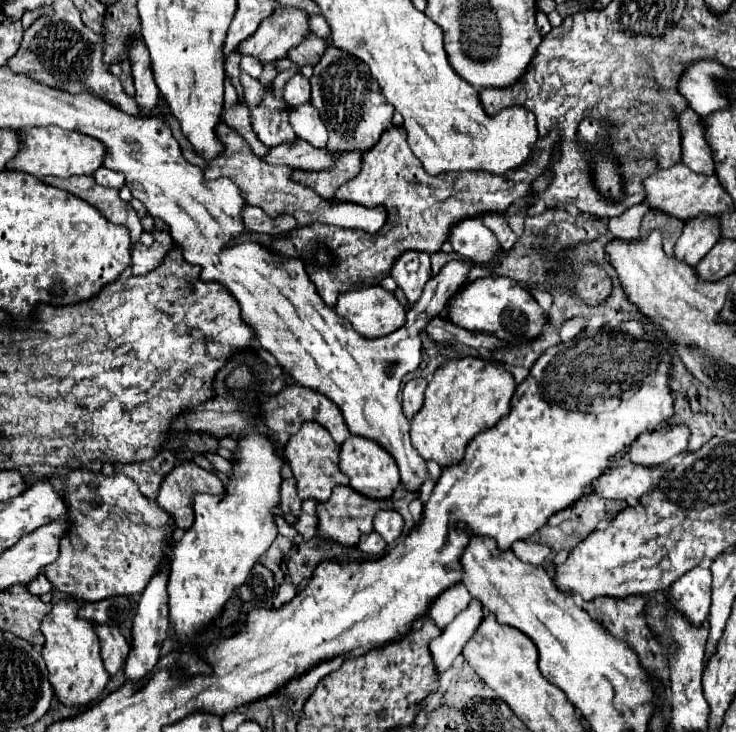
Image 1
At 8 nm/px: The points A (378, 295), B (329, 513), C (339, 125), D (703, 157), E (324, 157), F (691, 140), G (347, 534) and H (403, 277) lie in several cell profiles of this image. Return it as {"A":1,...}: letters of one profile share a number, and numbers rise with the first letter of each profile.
{"A":1,"B":2,"C":3,"D":4,"E":5,"F":4,"G":2,"H":6}

